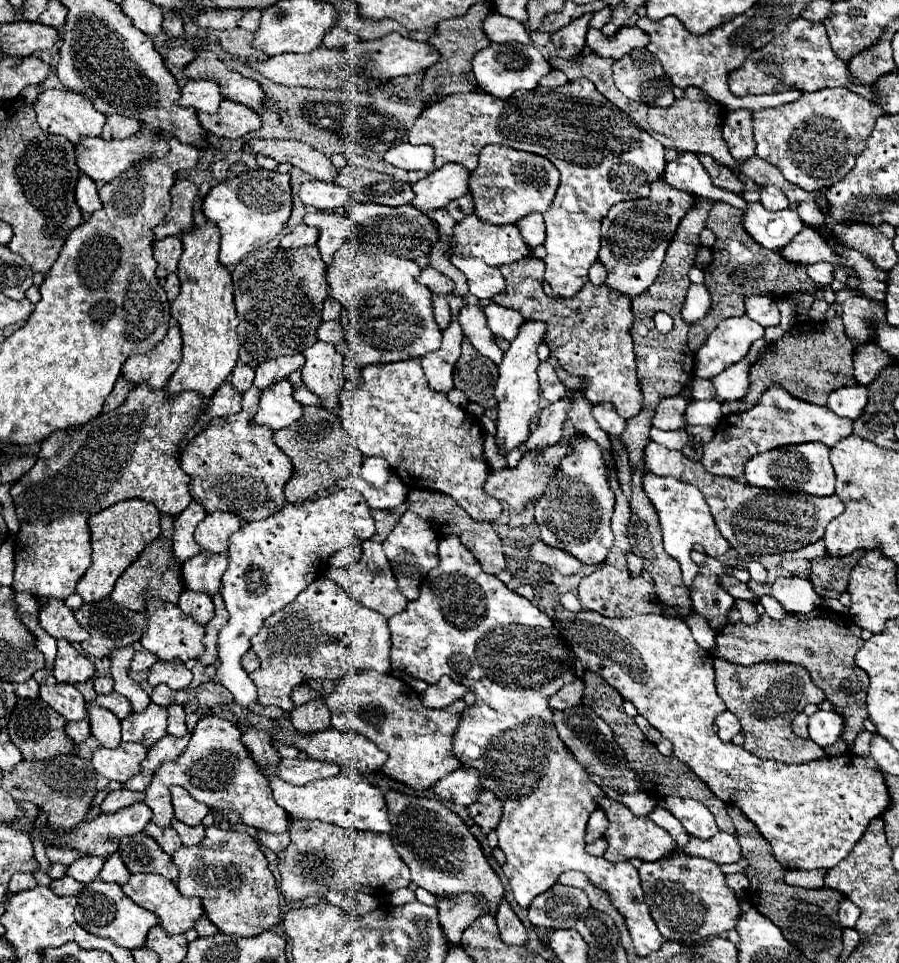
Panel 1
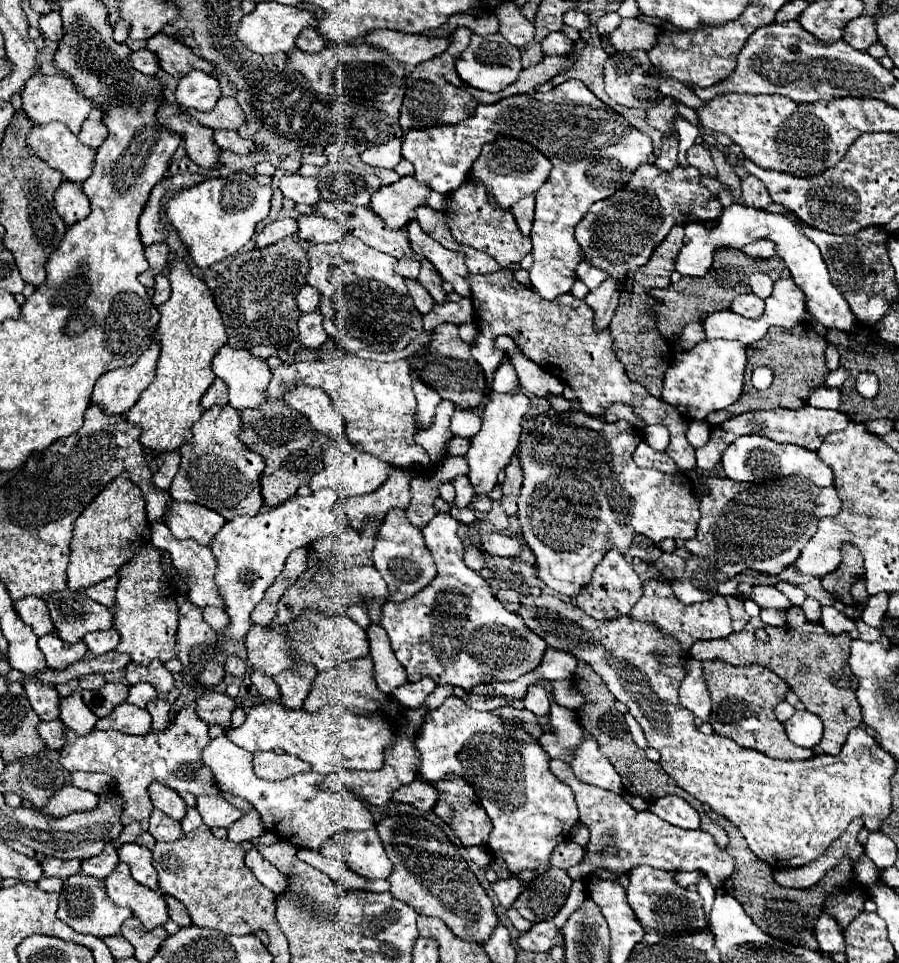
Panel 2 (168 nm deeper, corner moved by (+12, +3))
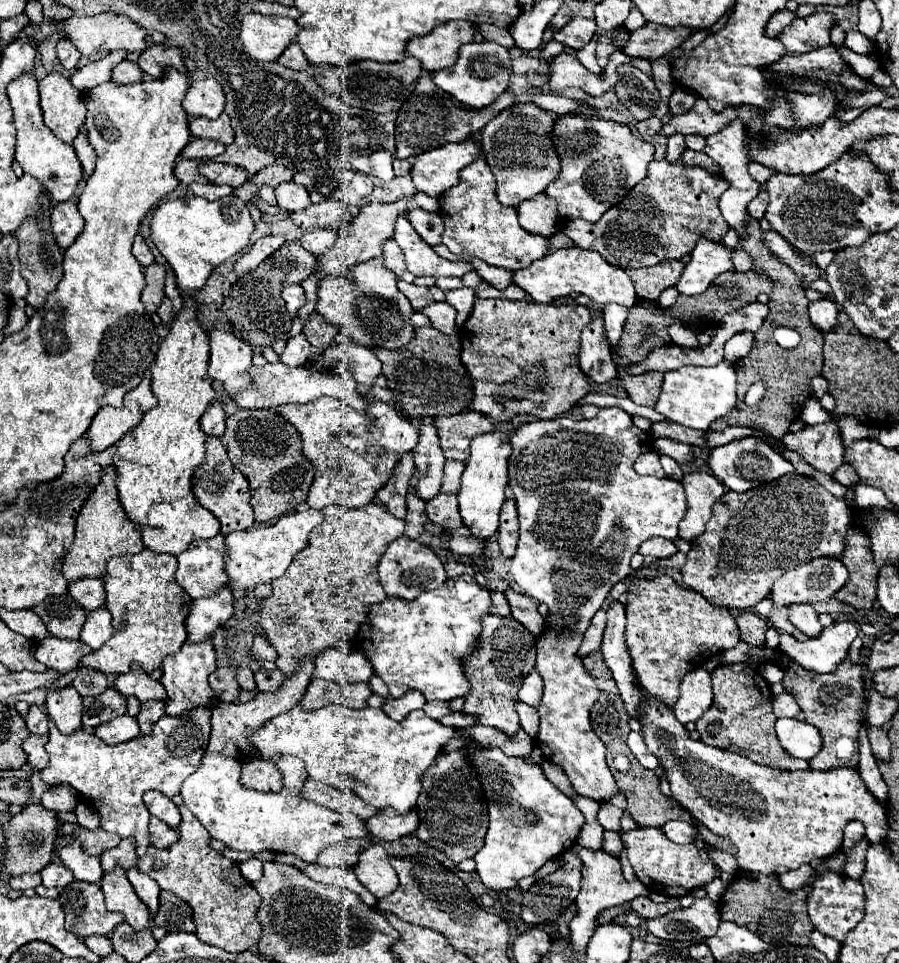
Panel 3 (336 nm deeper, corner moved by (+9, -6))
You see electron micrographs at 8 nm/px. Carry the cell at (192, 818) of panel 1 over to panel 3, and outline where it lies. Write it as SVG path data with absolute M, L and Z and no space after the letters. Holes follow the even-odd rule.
M149 790L145 796L143 796L143 802L147 806L147 810L151 812L151 816L157 816L159 820L163 820L167 826L171 828L177 828L179 822L181 822L181 814L177 810L177 806L161 792L157 790Z

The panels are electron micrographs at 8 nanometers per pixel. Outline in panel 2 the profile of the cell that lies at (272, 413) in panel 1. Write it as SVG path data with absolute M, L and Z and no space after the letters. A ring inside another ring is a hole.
M224 345L220 349L220 353L214 357L212 369L214 369L216 377L220 377L228 385L228 403L236 411L260 409L260 405L268 403L266 387L268 387L268 383L272 379L272 371L270 371L270 367L268 367L266 361L254 359L246 349L232 349L232 347Z

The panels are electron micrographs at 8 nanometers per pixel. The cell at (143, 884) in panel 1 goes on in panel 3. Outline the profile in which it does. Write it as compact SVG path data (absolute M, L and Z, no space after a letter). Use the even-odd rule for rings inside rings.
M117 866L115 870L103 874L101 890L105 896L107 910L121 912L129 926L133 926L135 930L153 926L147 906L137 898L137 894L135 894L133 886L129 884L123 868Z

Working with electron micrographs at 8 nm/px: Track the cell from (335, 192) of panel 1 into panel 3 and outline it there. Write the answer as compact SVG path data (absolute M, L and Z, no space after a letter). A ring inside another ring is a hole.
M283 182L275 188L275 198L277 198L277 206L283 212L295 212L295 210L303 210L305 206L311 204L309 194L303 186L291 182Z

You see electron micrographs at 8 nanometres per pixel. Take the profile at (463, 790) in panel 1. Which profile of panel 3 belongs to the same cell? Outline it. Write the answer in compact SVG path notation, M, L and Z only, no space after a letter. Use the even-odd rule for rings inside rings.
M383 808L379 810L373 818L365 820L367 830L371 836L381 838L381 840L399 840L401 836L413 834L419 826L419 818L417 812L411 810L409 814L401 816L391 808Z

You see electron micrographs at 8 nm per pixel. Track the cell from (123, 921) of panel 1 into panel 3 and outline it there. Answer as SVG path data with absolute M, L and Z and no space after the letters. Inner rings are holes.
M73 880L69 886L59 890L59 902L65 912L65 928L77 938L91 934L107 936L119 922L123 922L123 914L109 912L105 908L103 894L97 884Z

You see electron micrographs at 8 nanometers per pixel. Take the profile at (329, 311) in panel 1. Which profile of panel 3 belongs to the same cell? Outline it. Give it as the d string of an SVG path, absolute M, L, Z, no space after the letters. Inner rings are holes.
M297 284L283 286L283 290L281 290L281 298L285 300L285 306L287 306L287 312L289 312L289 314L299 312L299 308L305 304L303 288L301 288L301 286L297 286Z

